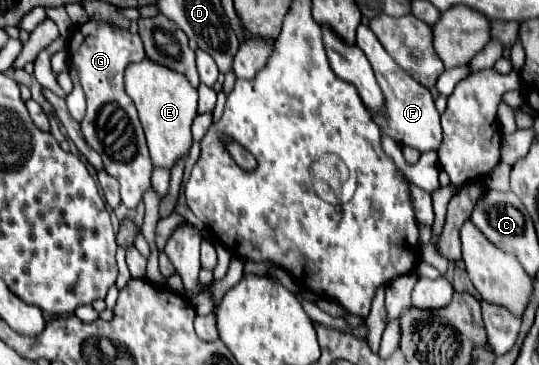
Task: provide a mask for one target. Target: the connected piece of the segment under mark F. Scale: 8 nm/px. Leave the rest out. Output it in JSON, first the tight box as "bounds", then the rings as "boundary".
{"bounds":[356,25,442,151],"boundary":[[[366,25],[358,27],[356,45],[364,51],[366,59],[370,61],[374,75],[378,79],[378,85],[386,97],[388,117],[378,121],[382,133],[390,135],[402,147],[410,145],[418,151],[436,151],[442,143],[442,127],[440,127],[440,113],[434,107],[434,99],[432,99],[430,91],[424,85],[420,85],[418,81],[414,81],[406,71],[402,71],[402,67],[396,65],[396,61],[386,53],[386,49],[376,39],[376,35],[370,31],[370,27],[366,27]]]}

